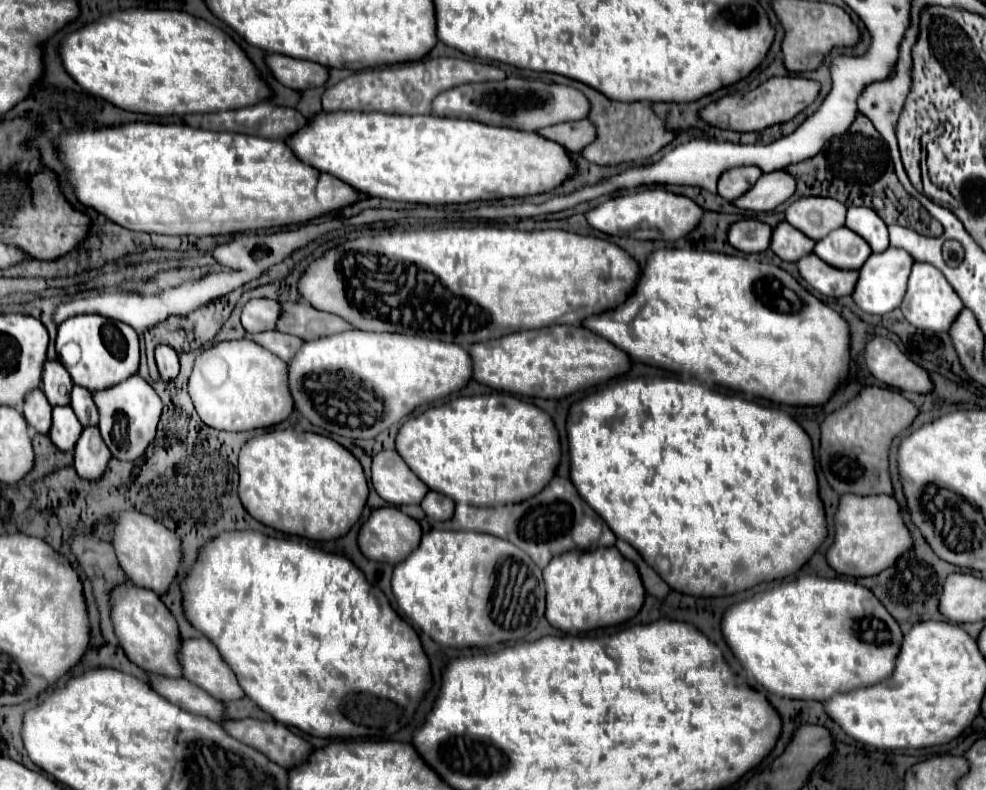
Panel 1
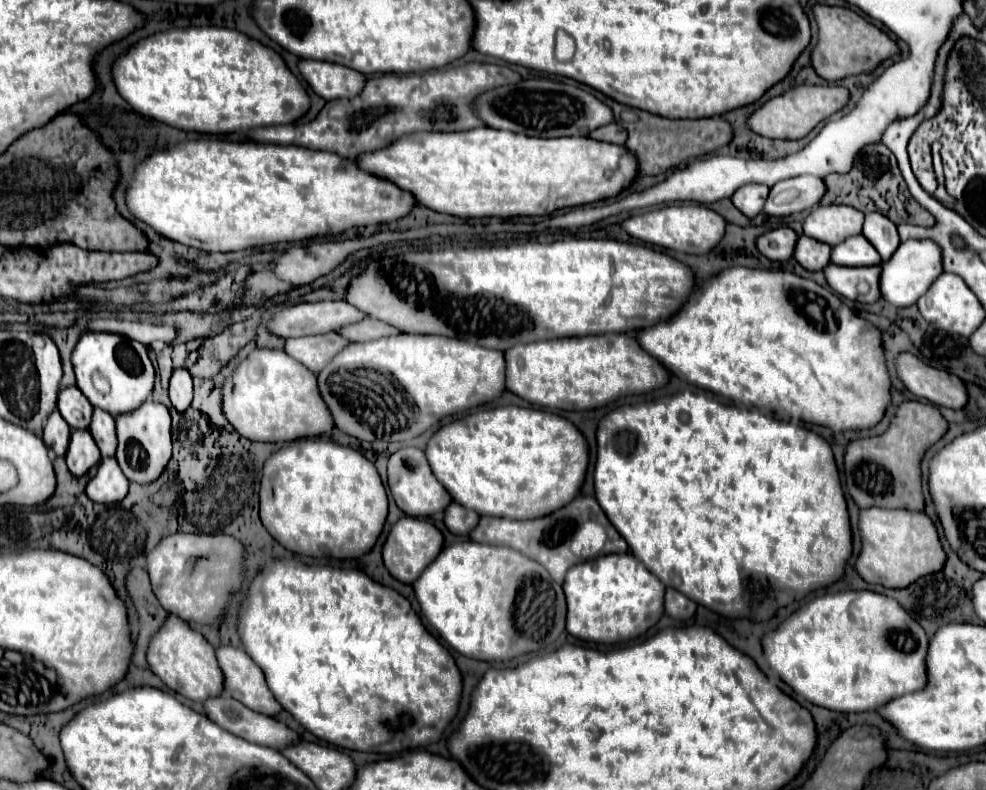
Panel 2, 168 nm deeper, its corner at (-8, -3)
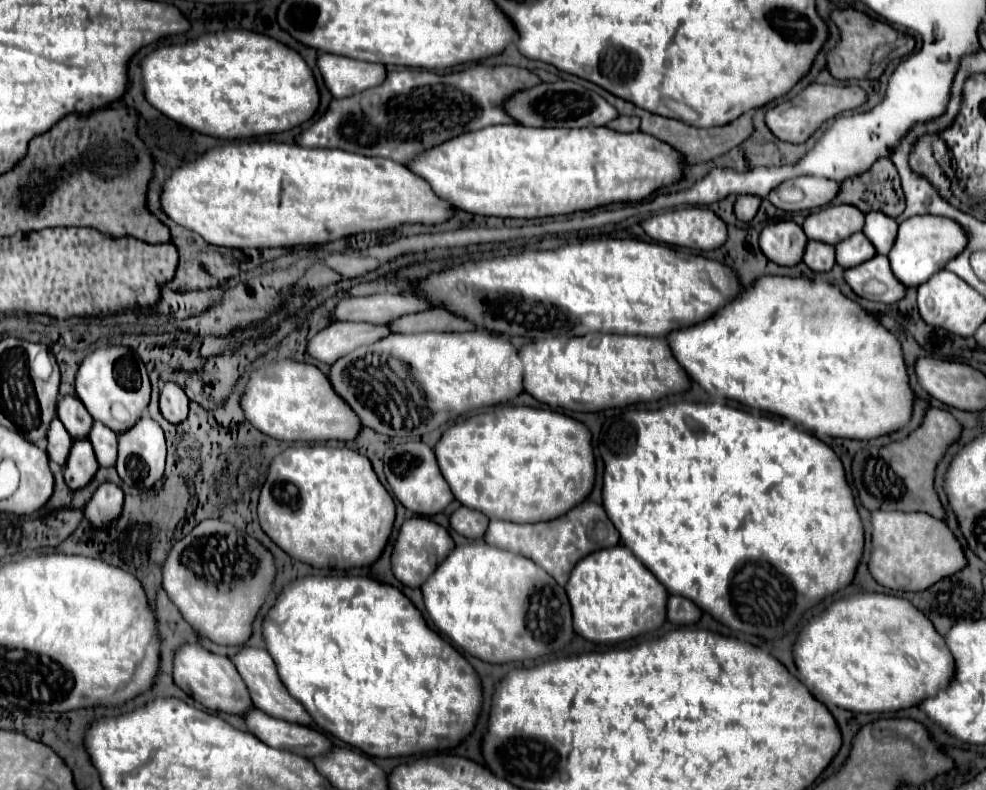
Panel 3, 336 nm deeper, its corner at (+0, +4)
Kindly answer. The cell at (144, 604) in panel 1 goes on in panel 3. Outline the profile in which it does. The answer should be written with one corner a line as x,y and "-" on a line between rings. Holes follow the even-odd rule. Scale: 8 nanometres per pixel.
181,645
173,659
173,681
175,685
199,701
203,707
211,711
225,711
231,715
241,715
241,709
251,709
253,703
249,701
249,693
245,683
241,681
237,669
227,657
215,655
201,645

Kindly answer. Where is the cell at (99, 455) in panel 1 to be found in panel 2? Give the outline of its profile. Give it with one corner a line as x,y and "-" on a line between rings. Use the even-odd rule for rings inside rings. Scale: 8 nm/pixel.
101,458
95,478
91,478
87,484
87,496
93,502
113,504
121,502
127,496
127,492
129,492
129,480
121,472
117,460

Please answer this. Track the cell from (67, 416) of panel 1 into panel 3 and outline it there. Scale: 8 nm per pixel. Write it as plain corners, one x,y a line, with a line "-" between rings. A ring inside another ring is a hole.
81,439
81,441
73,441
73,447
69,451
67,463
63,467
63,475
65,475
65,483
71,489
79,489
85,487
91,477
95,475
99,463
95,459
93,447
89,443
89,439

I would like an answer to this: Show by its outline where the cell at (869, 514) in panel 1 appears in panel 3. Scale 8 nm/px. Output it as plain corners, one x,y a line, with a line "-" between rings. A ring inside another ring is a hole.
873,511
871,513
871,557
869,573
873,579
895,591
927,589
941,577
949,577
961,565
965,565
963,549
953,533
941,519
927,513
903,513
903,511

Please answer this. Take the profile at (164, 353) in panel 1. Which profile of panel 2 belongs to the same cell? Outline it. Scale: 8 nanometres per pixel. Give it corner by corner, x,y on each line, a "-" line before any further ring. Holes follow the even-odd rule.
185,370
173,372
169,384
169,400
177,412
185,412
185,408
189,408
193,400
193,382
189,372

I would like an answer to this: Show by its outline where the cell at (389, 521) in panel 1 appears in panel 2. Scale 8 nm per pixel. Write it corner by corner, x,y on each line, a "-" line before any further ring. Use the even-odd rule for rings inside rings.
405,516
391,528
387,536
387,542
383,546
383,562
391,572
391,576
395,576
399,582
413,584
421,576
421,572
439,556
443,546
445,546
445,538
431,522

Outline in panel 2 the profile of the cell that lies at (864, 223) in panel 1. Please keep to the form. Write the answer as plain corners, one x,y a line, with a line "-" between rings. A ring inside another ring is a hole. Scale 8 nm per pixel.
871,212
865,216
863,236
875,246
875,250
881,254
883,262
889,260
889,256
893,256
893,252
899,248
897,226
879,212

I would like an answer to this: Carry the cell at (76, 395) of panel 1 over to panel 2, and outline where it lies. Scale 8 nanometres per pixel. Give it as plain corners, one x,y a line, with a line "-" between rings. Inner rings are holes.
95,408
89,432
93,434
93,440
103,456
115,456
117,436
115,436
115,420
111,414

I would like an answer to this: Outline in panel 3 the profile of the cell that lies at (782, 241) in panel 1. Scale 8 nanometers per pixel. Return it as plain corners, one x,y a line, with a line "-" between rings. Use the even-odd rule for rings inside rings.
809,239
807,245
805,245
803,261
813,271
829,271
835,265
835,253
833,253
833,249
835,249
833,245

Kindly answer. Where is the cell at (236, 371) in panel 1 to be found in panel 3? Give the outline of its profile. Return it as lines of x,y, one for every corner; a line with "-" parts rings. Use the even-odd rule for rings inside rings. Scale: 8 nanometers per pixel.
291,359
269,361
253,369
241,397
241,409
255,429
281,441
349,441
359,431
359,421
353,417
349,405
335,397
325,373
315,365

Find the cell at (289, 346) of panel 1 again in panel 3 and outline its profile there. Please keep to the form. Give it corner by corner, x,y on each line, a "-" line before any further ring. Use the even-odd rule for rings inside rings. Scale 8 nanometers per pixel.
337,321
321,329
319,333
315,333
313,339
307,341
307,353
313,359
331,365
333,361
337,361
337,357
343,357
345,353
351,353
359,345
377,341
385,335
389,335
389,329
385,329
383,325

